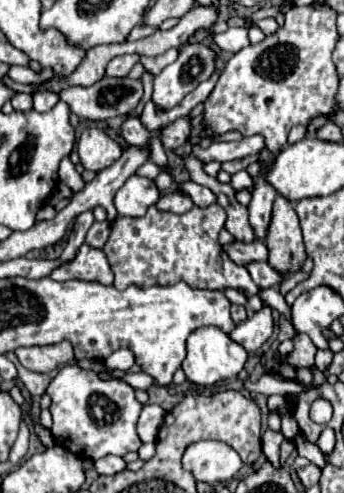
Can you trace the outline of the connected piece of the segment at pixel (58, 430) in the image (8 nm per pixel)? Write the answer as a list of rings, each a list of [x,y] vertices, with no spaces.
[[[67,364],[59,370],[47,388],[51,396],[53,414],[53,438],[55,444],[77,454],[85,460],[99,460],[107,454],[125,456],[131,450],[139,450],[143,444],[137,434],[137,418],[141,404],[135,400],[135,392],[121,380],[101,380],[93,370],[83,370],[77,364]]]

